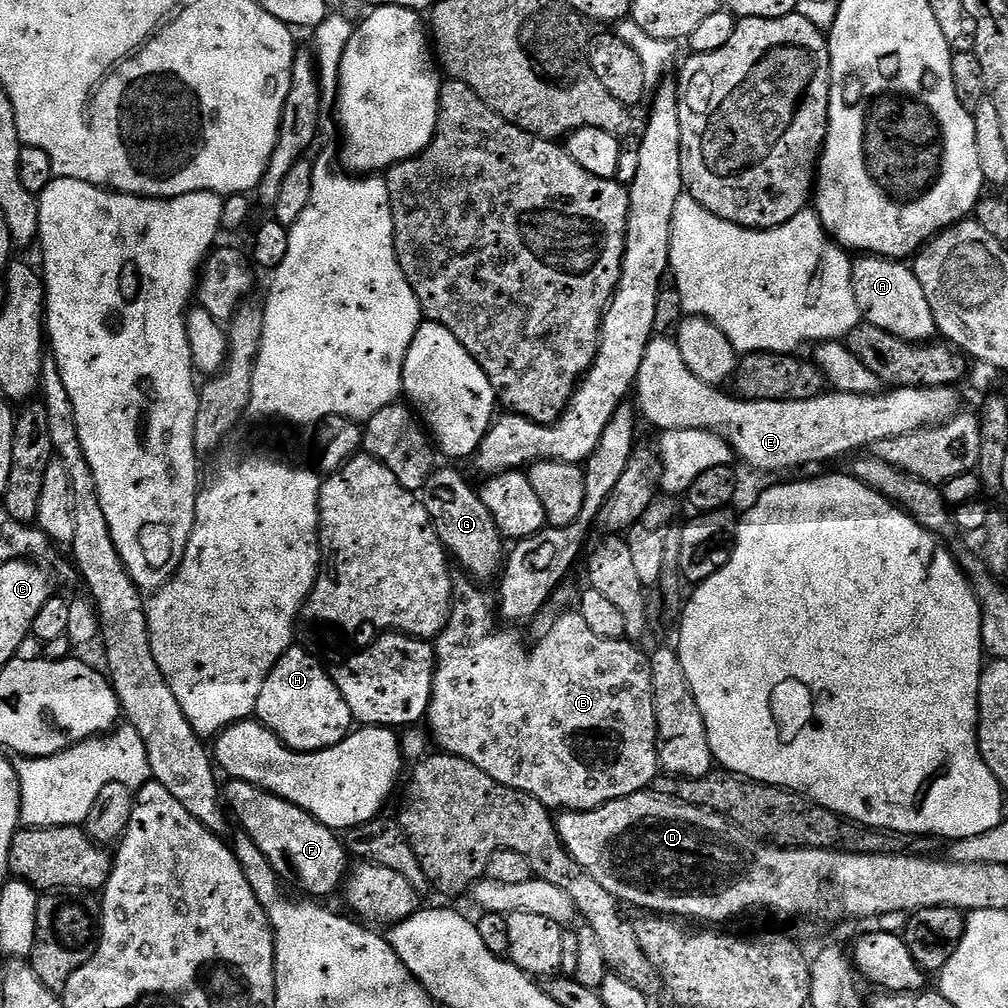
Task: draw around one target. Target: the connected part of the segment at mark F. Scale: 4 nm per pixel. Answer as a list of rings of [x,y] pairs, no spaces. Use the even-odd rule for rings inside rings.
[[[229,779],[227,783],[226,804],[235,823],[237,820],[239,827],[258,846],[258,850],[262,850],[277,876],[287,877],[289,868],[297,886],[309,892],[312,898],[341,891],[350,872],[350,857],[343,839],[335,831],[327,828],[306,810],[257,785],[235,779]]]

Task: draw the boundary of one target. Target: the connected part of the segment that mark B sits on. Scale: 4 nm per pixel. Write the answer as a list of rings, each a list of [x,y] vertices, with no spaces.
[[[468,578],[463,579],[455,581],[452,612],[448,615],[446,626],[434,640],[436,673],[426,717],[431,739],[435,743],[437,740],[444,747],[441,749],[445,753],[461,756],[474,762],[474,766],[478,766],[478,770],[490,774],[490,778],[494,778],[494,782],[507,788],[513,788],[516,792],[530,794],[534,798],[538,798],[538,802],[542,802],[550,810],[589,812],[606,802],[614,802],[618,798],[626,798],[635,792],[651,789],[652,781],[656,779],[661,767],[656,753],[656,699],[652,693],[652,662],[649,653],[647,651],[644,653],[640,649],[639,643],[627,638],[622,640],[598,638],[598,634],[594,634],[594,630],[590,630],[590,626],[586,626],[586,622],[578,610],[561,611],[553,619],[550,630],[539,637],[540,645],[528,652],[523,638],[516,633],[519,631],[515,627],[499,628],[496,625],[498,604],[493,593],[491,596],[490,593],[480,589],[483,587],[479,583]]]

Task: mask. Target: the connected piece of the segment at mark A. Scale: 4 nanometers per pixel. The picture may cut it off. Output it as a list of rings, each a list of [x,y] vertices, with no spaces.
[[[864,254],[853,263],[852,281],[861,317],[903,340],[928,342],[937,335],[934,310],[926,302],[926,290],[907,263]]]

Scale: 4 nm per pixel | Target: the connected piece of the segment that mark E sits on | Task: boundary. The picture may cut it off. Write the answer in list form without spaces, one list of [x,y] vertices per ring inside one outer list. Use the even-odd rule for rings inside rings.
[[[656,336],[646,346],[646,358],[642,358],[642,370],[636,379],[636,387],[634,389],[634,404],[638,409],[639,415],[644,416],[650,423],[656,427],[656,430],[663,430],[669,432],[670,430],[706,430],[707,432],[718,432],[723,434],[728,443],[731,444],[733,453],[737,457],[740,456],[752,468],[757,468],[760,472],[782,472],[786,468],[798,468],[802,464],[818,464],[822,460],[834,460],[838,456],[844,456],[847,452],[855,453],[857,450],[867,449],[875,440],[882,438],[894,438],[902,434],[910,434],[919,428],[931,428],[933,424],[943,424],[944,421],[949,420],[950,417],[955,416],[957,412],[961,411],[962,404],[960,404],[960,396],[956,393],[955,387],[951,388],[894,388],[885,391],[883,394],[874,396],[863,396],[862,394],[846,394],[845,392],[838,392],[835,390],[825,391],[823,396],[815,396],[809,400],[802,402],[794,402],[793,400],[742,400],[735,395],[729,394],[727,396],[724,390],[721,390],[717,385],[707,384],[702,382],[702,378],[696,378],[686,366],[686,362],[682,362],[682,354],[678,350],[675,339],[666,336]]]

